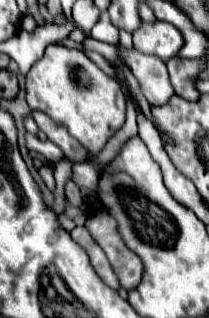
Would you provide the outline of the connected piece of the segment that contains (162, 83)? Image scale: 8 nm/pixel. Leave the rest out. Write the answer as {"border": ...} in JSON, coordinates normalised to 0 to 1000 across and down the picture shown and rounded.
{"border":[[[560,138],[560,176],[656,245],[675,296],[703,308],[713,333],[789,333],[818,302],[837,302],[837,283],[809,258],[799,208],[761,176],[684,170],[579,138]]]}

